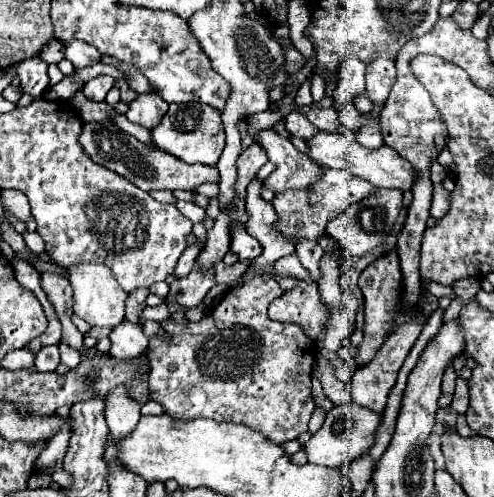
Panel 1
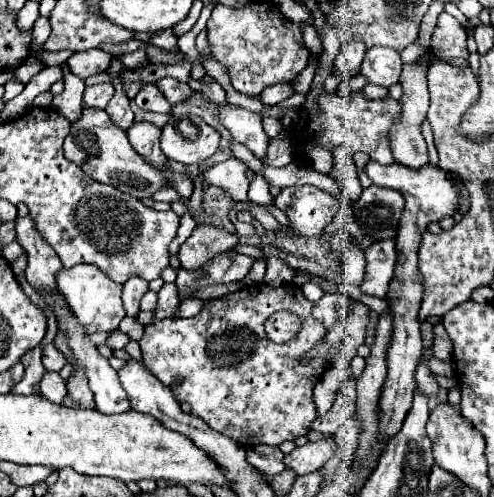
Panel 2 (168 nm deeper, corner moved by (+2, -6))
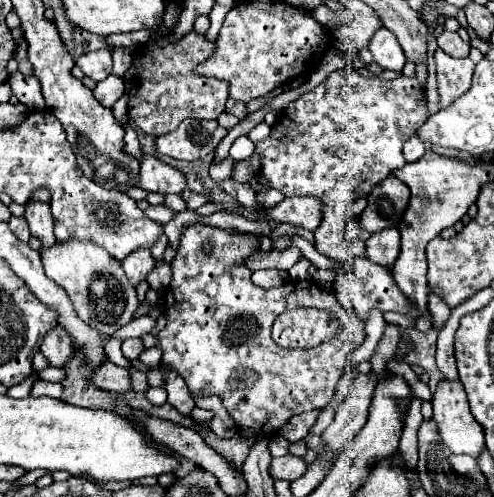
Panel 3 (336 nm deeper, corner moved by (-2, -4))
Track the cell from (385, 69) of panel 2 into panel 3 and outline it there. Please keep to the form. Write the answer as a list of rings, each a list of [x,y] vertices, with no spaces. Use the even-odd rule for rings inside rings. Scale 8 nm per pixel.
[[[381,27],[375,37],[371,37],[369,41],[369,51],[373,53],[373,59],[383,67],[383,69],[391,69],[391,71],[401,71],[405,65],[405,53],[401,49],[401,45],[397,43],[395,35]]]

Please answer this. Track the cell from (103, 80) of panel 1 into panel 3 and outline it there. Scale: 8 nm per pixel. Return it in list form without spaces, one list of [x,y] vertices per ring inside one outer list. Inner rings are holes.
[[[109,75],[107,79],[103,79],[101,83],[97,83],[97,87],[93,89],[95,99],[103,105],[103,107],[113,107],[115,101],[125,93],[125,83],[121,77]]]

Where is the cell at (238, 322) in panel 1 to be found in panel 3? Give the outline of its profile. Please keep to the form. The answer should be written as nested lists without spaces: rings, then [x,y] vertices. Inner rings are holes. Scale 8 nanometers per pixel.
[[[203,223],[191,225],[181,235],[177,257],[171,261],[173,277],[169,287],[163,291],[163,313],[167,317],[167,325],[157,335],[157,347],[163,351],[161,363],[177,371],[185,379],[191,393],[201,397],[221,397],[237,427],[251,427],[257,437],[269,437],[277,433],[294,415],[323,409],[335,397],[335,387],[343,371],[349,367],[353,351],[364,342],[366,334],[365,324],[354,310],[344,309],[333,293],[325,291],[315,281],[289,281],[273,289],[261,289],[253,285],[251,269],[245,267],[245,259],[255,251],[259,251],[259,239],[253,233],[229,233],[225,229],[215,229]],[[207,241],[213,245],[211,253],[203,253],[203,243]],[[291,307],[311,307],[335,313],[341,323],[341,333],[333,341],[321,343],[315,349],[279,347],[271,339],[271,325]]]

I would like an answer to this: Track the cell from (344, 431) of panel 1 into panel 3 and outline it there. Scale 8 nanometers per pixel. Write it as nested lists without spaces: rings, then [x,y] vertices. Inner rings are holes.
[[[285,455],[285,457],[277,457],[271,461],[269,475],[271,475],[271,479],[295,481],[305,473],[305,469],[307,469],[307,465],[303,459],[293,457],[293,455]]]

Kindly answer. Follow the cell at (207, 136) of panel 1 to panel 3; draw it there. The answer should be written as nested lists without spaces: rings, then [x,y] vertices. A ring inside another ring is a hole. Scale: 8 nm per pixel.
[[[185,119],[171,133],[157,137],[155,149],[159,155],[167,155],[179,161],[197,161],[215,151],[219,141],[227,135],[217,121]]]

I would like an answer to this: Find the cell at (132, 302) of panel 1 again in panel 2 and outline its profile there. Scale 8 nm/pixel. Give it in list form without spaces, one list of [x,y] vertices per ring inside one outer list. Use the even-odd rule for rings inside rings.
[[[131,277],[125,285],[123,285],[123,307],[125,307],[125,313],[129,317],[137,315],[139,313],[139,301],[141,297],[149,291],[147,287],[147,281],[145,279],[139,279],[139,277]]]

